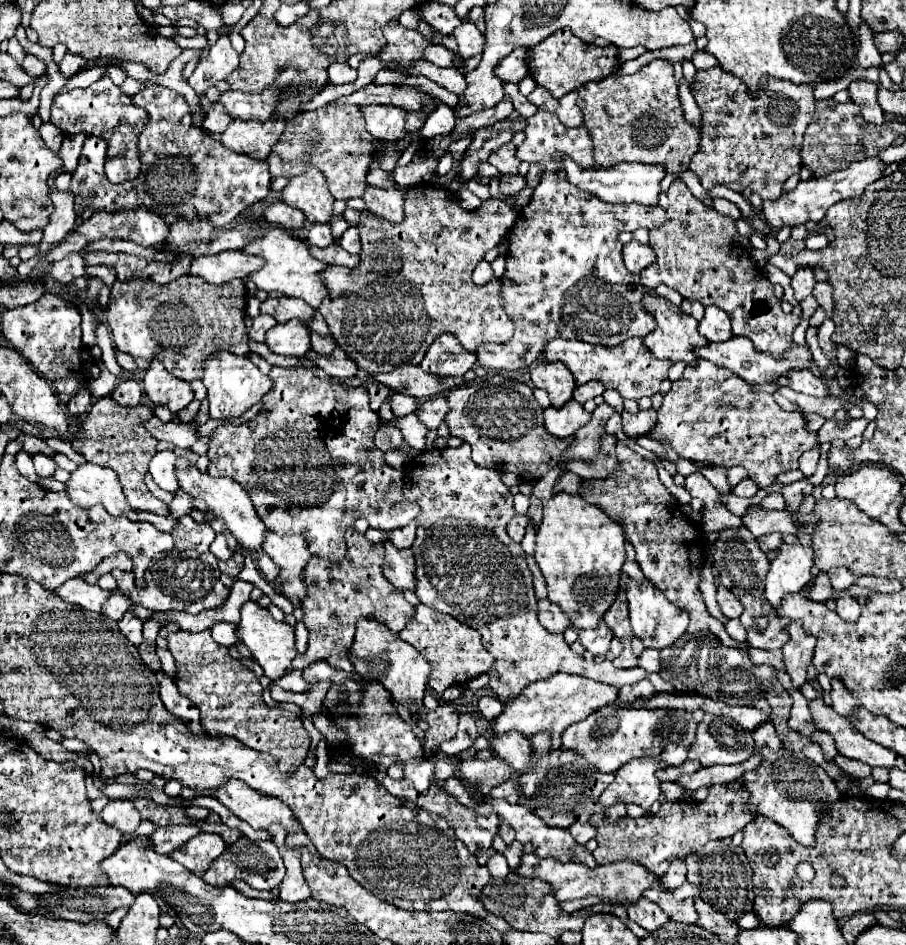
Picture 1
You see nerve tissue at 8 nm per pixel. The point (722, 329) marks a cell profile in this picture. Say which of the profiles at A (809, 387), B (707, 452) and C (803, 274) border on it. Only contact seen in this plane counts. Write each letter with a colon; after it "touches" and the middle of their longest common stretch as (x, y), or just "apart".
A: apart
B: apart
C: apart

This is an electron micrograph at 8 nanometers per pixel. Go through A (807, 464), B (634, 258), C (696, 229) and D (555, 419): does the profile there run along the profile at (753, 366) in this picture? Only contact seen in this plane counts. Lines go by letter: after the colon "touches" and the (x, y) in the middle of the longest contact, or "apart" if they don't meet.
A: apart
B: apart
C: touches (760, 351)
D: apart

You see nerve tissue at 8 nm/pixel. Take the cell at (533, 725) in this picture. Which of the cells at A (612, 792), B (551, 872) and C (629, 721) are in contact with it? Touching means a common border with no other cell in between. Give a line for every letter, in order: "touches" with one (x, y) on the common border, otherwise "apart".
A: apart
B: apart
C: touches (579, 721)

